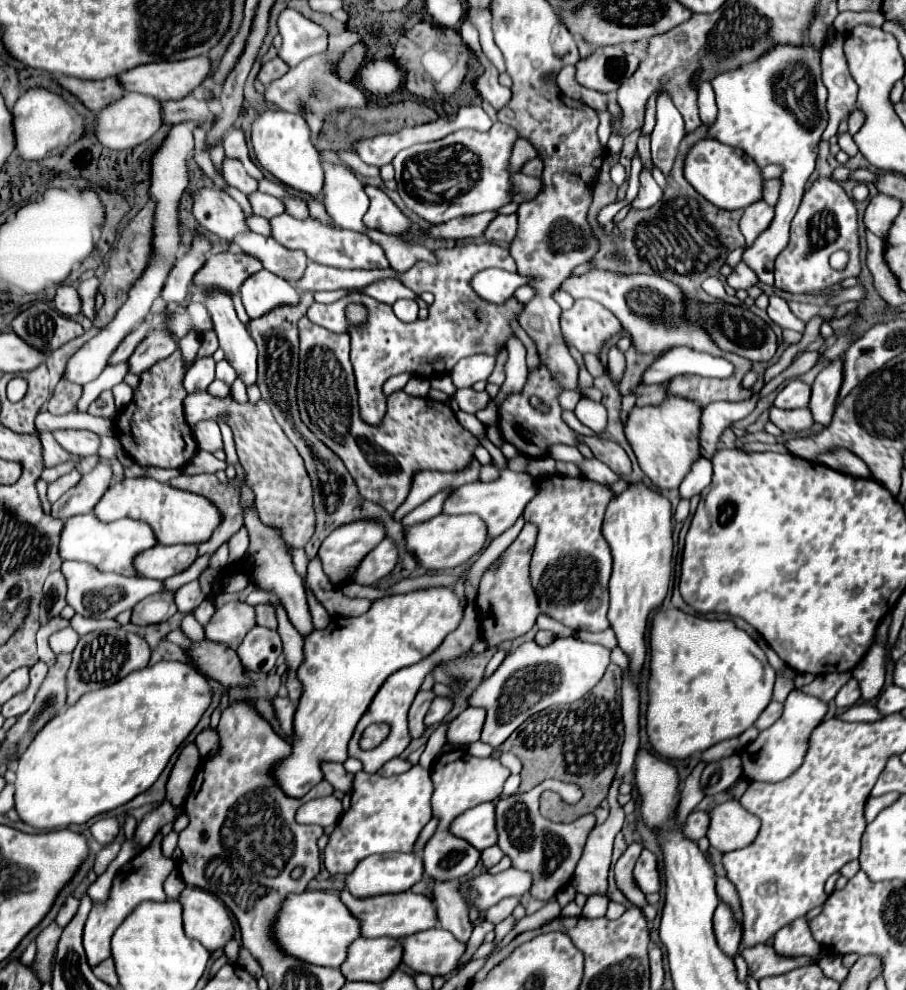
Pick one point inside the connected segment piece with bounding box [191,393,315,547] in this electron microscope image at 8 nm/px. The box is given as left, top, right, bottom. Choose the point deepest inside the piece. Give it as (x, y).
(274, 471)

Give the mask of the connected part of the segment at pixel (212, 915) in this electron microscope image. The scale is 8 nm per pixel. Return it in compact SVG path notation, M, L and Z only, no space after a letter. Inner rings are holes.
M185 887L181 897L185 935L197 939L209 953L223 951L233 939L235 927L225 903L195 887Z

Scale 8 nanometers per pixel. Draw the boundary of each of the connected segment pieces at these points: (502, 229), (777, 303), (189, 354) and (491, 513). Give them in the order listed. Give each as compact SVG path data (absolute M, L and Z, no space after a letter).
M497 215L485 231L487 241L505 241L509 243L517 233L517 215Z
M776 295L769 296L769 305L767 313L771 317L771 321L775 325L779 325L781 329L793 329L793 331L801 331L805 329L805 321L799 321L795 317L795 313L789 309L787 301Z
M191 331L189 337L183 337L183 341L179 343L179 349L183 351L183 357L187 363L195 361L195 355L197 355L197 349L199 349L199 333Z
M505 469L501 473L501 477L497 481L491 483L469 483L463 485L455 491L451 491L451 495L445 499L443 503L443 513L445 515L463 515L463 513L477 513L489 529L489 537L497 537L503 531L507 531L523 513L527 501L531 501L539 491L539 481L533 479L527 473L513 473L509 469Z

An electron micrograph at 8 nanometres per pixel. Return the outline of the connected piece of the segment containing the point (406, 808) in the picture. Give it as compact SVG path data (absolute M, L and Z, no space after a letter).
M413 765L403 775L381 777L359 771L351 795L351 809L339 819L325 847L325 867L329 873L351 873L355 865L375 853L409 853L419 831L431 819L431 779L429 771Z

